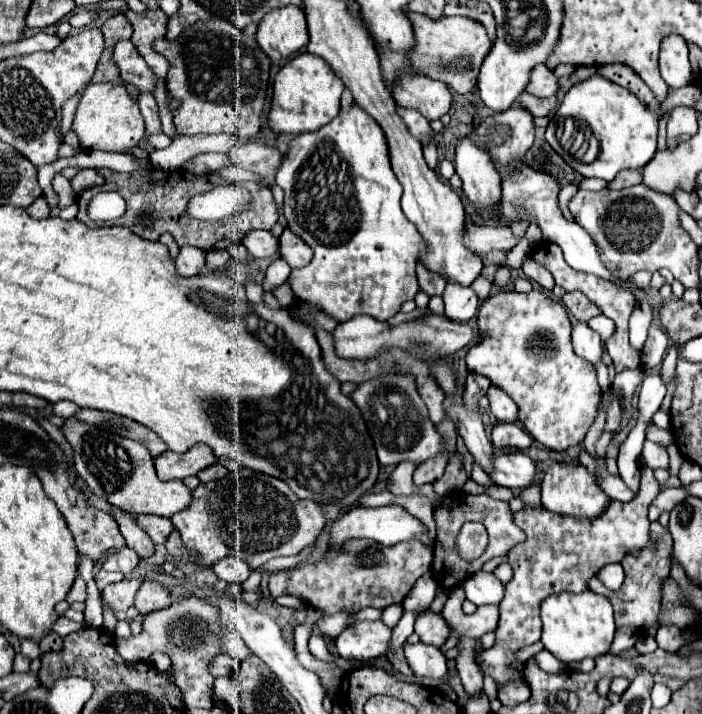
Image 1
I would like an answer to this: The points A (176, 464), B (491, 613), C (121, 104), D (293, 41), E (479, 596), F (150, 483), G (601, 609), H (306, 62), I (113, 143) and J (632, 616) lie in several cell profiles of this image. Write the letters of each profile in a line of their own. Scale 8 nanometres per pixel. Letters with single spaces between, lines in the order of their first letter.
A
B
C I
D
E
F
G
H
J

